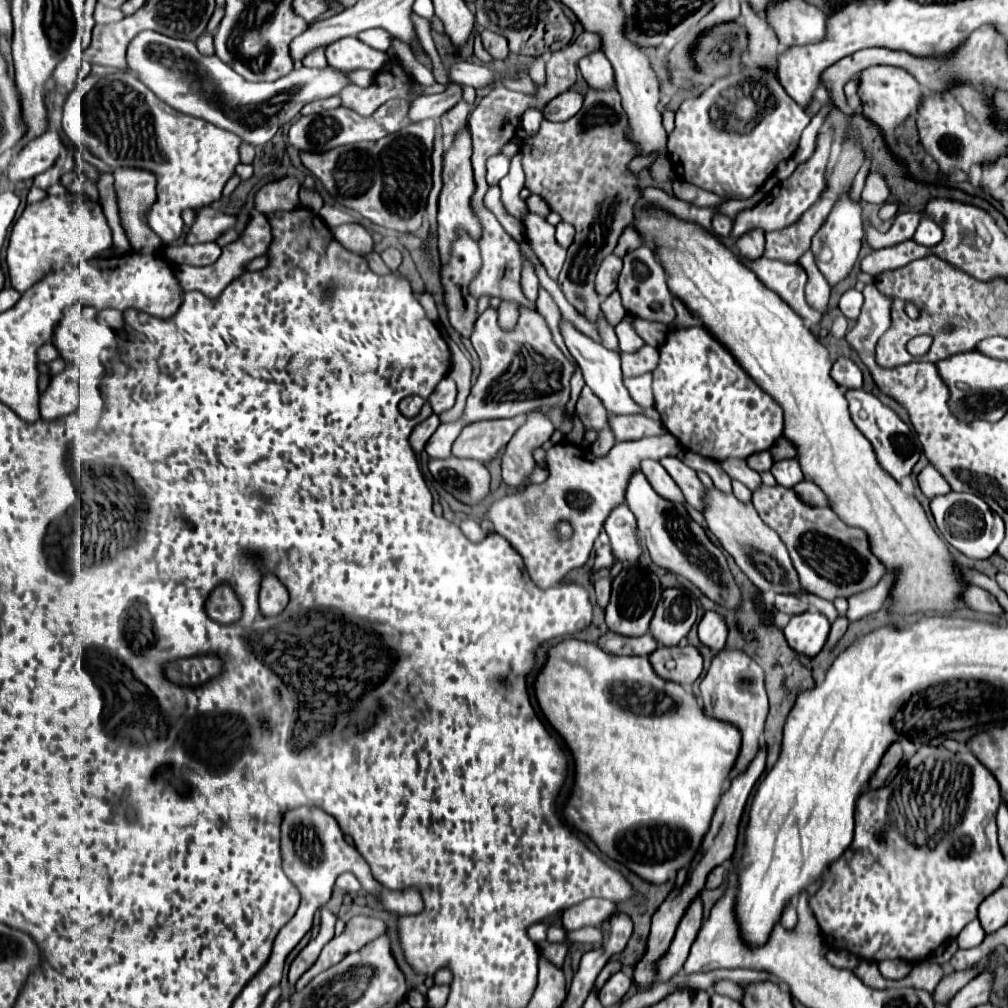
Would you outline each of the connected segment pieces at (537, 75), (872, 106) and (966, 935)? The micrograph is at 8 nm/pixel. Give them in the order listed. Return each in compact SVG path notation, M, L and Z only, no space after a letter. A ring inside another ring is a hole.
M542 57L537 58L531 64L530 78L537 84L543 85L546 81L545 61Z
M873 66L867 68L863 74L859 74L859 88L863 92L861 100L863 100L863 114L873 120L875 124L879 124L879 128L893 136L895 128L901 126L911 112L917 112L923 100L923 92L915 80L913 74L907 74L903 68L895 68L895 66Z
M971 920L971 924L967 924L963 928L963 932L957 936L957 944L959 948L973 948L973 946L979 946L985 938L985 932L979 924L979 920Z

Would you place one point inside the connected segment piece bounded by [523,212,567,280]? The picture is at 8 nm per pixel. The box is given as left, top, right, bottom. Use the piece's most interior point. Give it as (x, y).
(540, 234)

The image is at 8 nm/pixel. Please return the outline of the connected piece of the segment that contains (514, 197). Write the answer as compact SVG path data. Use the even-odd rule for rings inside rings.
M516 154L510 161L509 174L499 180L501 200L505 204L505 210L511 216L517 216L517 218L523 218L527 214L527 204L519 196L519 192L523 188L523 182L525 182L521 160L521 154Z

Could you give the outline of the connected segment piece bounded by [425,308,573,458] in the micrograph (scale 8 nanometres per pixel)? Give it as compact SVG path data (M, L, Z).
M487 308L475 322L475 332L471 334L471 344L481 360L481 374L471 386L467 406L459 420L441 424L437 432L429 438L425 450L431 458L449 458L455 438L461 434L465 424L491 418L513 418L525 414L537 406L563 408L569 400L569 380L573 376L573 364L555 346L551 332L539 312L521 308L519 324L513 332L503 332L497 326L497 312Z

